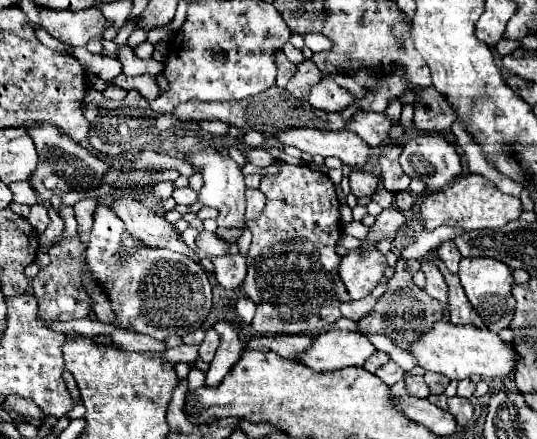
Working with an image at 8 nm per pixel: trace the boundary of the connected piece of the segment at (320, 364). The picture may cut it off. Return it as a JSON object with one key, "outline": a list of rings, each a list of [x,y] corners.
{"outline":[[[330,327],[314,335],[314,345],[298,361],[314,371],[336,371],[350,365],[360,367],[374,351],[374,345],[364,335]]]}

